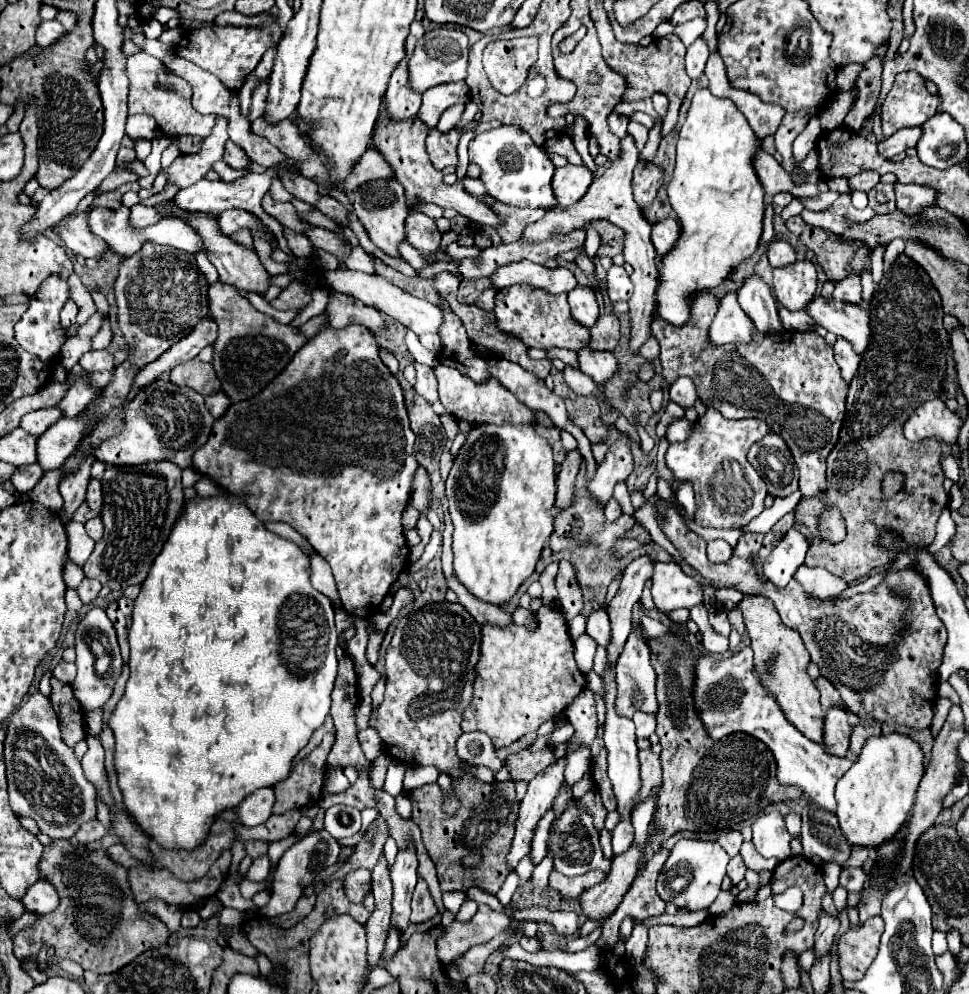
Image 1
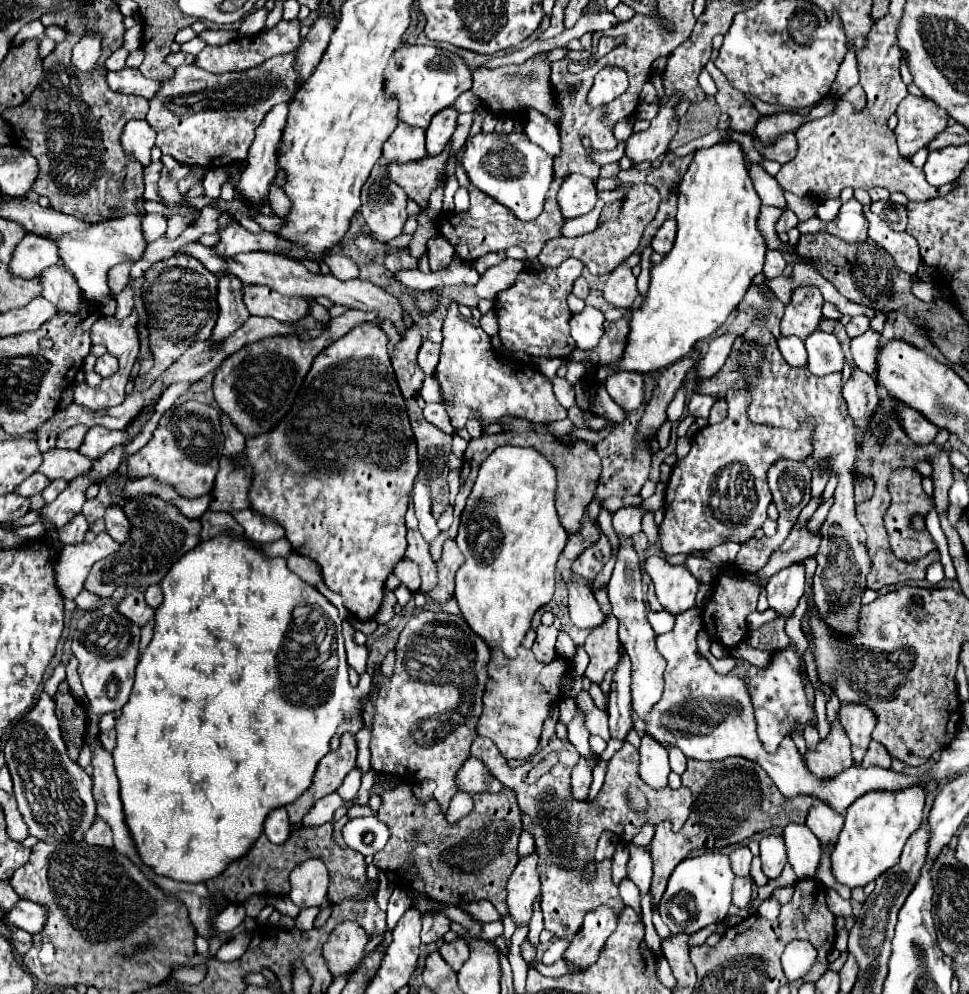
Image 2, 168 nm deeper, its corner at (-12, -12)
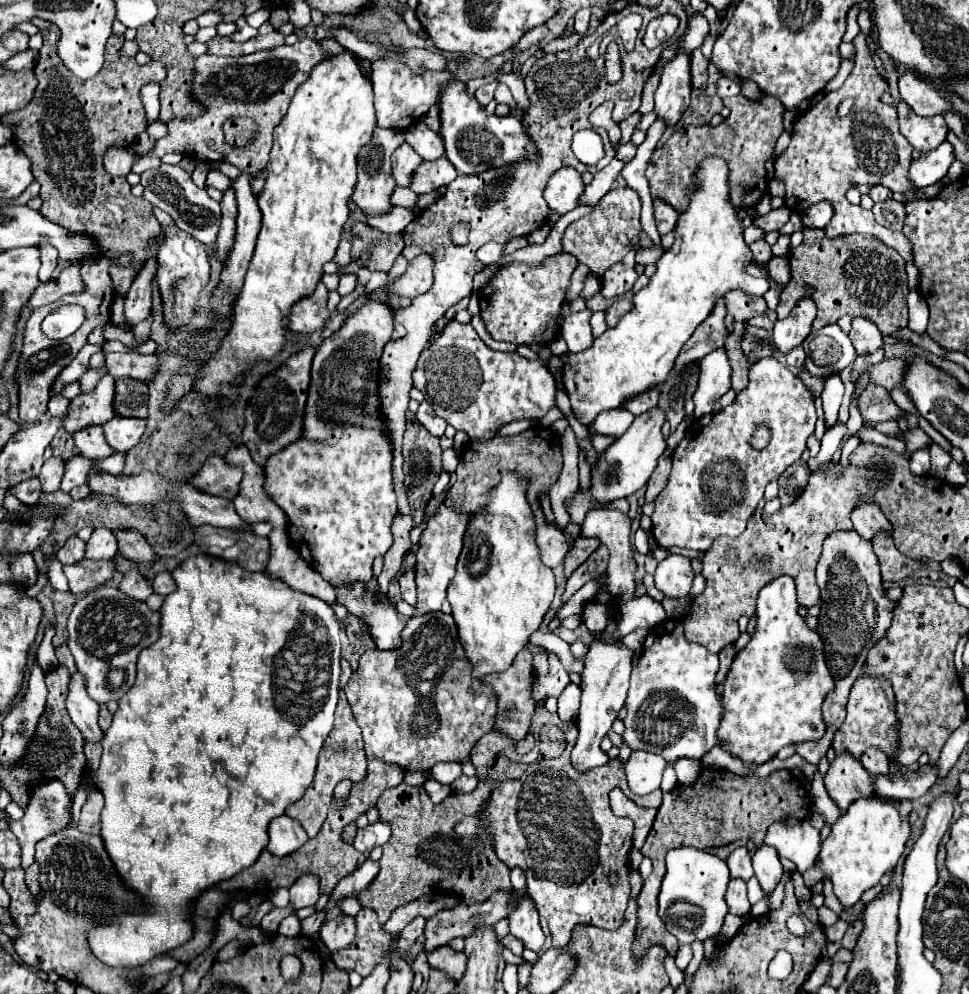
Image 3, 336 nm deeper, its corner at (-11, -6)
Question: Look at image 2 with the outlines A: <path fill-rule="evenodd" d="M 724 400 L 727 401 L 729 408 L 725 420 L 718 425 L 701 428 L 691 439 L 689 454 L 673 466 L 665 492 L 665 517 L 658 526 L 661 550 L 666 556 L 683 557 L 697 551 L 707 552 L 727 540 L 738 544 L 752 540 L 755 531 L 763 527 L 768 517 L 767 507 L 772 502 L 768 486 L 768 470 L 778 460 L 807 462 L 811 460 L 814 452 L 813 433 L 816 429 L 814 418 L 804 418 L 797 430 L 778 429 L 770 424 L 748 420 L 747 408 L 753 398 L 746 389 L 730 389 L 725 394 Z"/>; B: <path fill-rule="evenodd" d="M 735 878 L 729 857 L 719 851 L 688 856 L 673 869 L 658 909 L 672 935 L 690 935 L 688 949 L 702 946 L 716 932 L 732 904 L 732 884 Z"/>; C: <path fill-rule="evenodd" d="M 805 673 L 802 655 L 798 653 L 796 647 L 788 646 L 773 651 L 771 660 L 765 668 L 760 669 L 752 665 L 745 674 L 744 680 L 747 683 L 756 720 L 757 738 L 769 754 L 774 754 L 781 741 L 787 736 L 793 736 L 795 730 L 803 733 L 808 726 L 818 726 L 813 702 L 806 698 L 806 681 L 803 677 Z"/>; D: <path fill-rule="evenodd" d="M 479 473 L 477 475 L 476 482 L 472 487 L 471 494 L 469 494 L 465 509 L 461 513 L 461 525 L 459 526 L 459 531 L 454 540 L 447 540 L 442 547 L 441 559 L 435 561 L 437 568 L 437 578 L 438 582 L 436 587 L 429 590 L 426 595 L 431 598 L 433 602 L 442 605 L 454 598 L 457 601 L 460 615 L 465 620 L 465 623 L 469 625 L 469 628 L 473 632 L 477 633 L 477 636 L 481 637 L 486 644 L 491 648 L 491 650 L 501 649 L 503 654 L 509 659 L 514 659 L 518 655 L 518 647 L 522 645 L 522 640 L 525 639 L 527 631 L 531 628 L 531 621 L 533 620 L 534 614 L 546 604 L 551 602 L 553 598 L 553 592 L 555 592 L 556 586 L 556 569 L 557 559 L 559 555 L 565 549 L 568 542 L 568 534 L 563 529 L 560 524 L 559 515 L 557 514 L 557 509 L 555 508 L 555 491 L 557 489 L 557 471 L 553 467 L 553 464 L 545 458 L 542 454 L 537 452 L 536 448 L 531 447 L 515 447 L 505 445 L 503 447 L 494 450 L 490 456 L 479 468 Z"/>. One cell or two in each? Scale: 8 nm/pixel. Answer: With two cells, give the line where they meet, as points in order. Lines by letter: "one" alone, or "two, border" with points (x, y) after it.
A: one
B: two, border (718, 925), (707, 925), (690, 935)
C: one
D: two, border (454, 539), (458, 550), (463, 556), (463, 562), (455, 572), (454, 597)

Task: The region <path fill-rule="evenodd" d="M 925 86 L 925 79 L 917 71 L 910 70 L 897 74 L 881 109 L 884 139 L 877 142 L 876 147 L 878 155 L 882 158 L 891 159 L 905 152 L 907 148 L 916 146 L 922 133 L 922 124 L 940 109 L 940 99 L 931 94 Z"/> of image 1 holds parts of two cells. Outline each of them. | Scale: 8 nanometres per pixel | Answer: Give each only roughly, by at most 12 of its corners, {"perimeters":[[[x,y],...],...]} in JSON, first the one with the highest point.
{"perimeters":[[[917,71],[897,74],[881,109],[883,138],[922,127],[940,99]],[[922,127],[903,128],[877,142],[877,152],[891,159],[920,140]]]}

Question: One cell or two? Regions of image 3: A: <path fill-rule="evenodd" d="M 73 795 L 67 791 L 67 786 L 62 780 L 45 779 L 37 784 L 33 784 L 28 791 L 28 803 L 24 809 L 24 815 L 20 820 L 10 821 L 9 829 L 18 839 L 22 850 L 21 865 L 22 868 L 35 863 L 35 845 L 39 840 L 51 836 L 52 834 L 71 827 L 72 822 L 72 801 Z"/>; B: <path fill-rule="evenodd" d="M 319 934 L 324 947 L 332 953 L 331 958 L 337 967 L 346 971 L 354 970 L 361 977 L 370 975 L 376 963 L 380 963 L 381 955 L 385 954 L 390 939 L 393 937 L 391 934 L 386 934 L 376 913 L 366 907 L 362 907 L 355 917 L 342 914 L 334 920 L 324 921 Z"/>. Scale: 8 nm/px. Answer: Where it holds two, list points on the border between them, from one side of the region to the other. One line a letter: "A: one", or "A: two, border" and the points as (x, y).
A: one
B: two, border (355, 917), (356, 930), (351, 943), (332, 953)

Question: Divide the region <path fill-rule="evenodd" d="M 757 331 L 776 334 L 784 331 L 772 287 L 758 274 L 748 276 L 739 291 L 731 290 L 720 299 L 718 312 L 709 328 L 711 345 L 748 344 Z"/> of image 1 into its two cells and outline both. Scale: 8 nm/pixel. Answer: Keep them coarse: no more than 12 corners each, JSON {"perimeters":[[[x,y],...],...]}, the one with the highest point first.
{"perimeters":[[[748,276],[738,302],[759,332],[784,331],[772,287]],[[720,299],[711,345],[748,344],[758,330],[738,302]]]}

